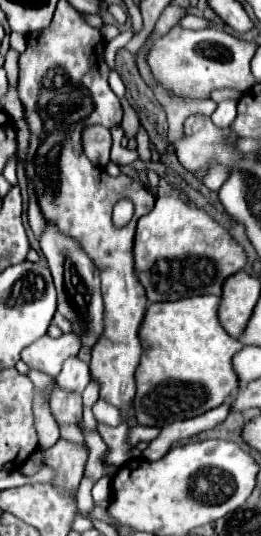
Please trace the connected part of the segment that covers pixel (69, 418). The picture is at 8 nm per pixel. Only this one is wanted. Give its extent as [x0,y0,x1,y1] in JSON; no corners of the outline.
[50,387,82,425]

